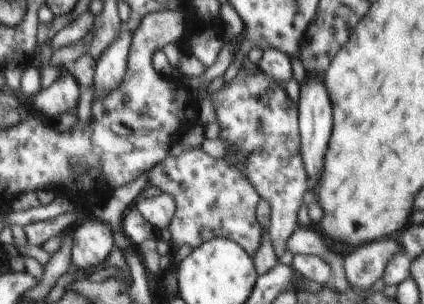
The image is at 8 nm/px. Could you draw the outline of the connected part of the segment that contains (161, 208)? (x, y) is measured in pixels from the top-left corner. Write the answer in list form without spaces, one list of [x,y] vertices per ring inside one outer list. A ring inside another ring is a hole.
[[[160,193],[155,197],[140,197],[134,207],[157,231],[169,228],[176,210],[174,199],[168,193]]]

